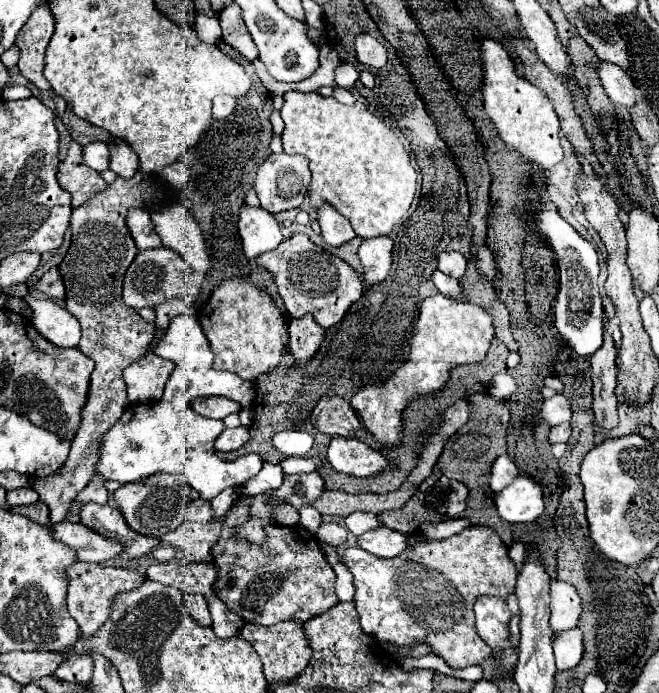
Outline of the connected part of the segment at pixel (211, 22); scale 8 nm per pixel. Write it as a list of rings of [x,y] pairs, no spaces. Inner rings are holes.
[[[196,12],[196,34],[202,42],[218,44],[220,42],[220,24],[218,18],[210,18],[204,12]]]

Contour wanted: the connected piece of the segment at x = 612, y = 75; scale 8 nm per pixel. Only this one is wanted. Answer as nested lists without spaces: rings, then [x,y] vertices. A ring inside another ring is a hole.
[[[598,62],[596,72],[600,76],[600,82],[602,82],[608,98],[614,104],[630,108],[640,98],[637,88],[634,86],[634,82],[632,82],[632,78],[618,64]]]

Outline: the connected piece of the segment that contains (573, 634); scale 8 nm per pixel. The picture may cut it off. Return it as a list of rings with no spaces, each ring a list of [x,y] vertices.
[[[572,628],[564,634],[558,636],[554,642],[554,654],[556,654],[556,668],[558,670],[572,670],[580,664],[582,654],[584,654],[584,644],[582,644],[582,630]]]

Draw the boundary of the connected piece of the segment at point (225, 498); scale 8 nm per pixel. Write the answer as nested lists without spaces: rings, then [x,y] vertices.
[[[228,488],[228,490],[224,490],[222,494],[218,494],[210,504],[212,504],[212,520],[218,520],[218,518],[222,518],[228,510],[230,510],[230,506],[232,506],[232,502],[236,500],[236,496],[238,496],[238,492],[240,490],[232,490],[232,488]]]

